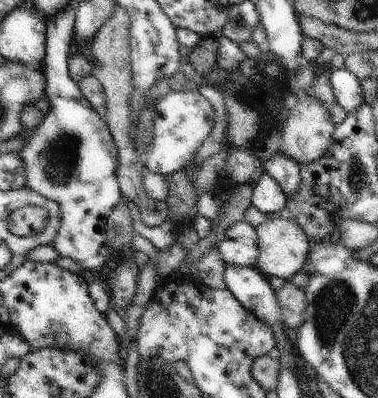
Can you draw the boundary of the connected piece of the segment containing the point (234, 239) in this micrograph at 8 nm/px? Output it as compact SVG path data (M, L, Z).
M245 219L240 220L226 230L217 248L226 265L255 267L259 256L256 230Z

